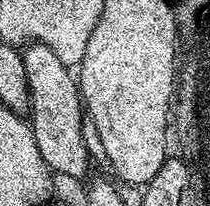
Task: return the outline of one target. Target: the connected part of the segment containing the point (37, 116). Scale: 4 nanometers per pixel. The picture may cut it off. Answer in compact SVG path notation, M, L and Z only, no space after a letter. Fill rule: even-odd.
M43 43L30 44L22 52L22 56L30 91L29 124L37 146L42 148L48 163L55 164L59 173L83 179L86 176L86 171L91 167L91 155L87 152L87 135L83 132L85 108L79 94L76 76L73 74L72 68L66 67L61 61L61 57L57 57L57 53L53 53L53 49L49 49Z

